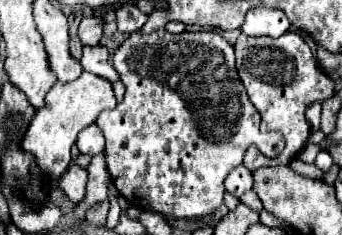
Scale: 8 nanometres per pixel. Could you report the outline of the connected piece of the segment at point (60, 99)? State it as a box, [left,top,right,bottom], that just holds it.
[22,71,118,177]

